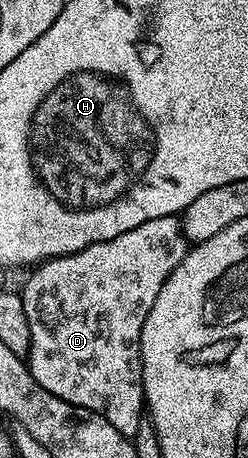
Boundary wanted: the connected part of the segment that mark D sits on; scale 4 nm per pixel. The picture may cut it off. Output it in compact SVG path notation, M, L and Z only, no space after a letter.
M166 216L165 218L153 218L150 222L141 222L141 226L133 226L133 230L125 230L125 234L117 234L117 238L90 244L85 250L74 252L71 256L54 256L52 260L42 261L32 271L36 272L28 278L27 285L21 288L25 318L29 318L29 334L31 335L31 348L25 354L25 359L37 386L45 386L45 390L49 390L49 394L57 394L57 398L65 398L65 402L69 402L73 406L81 406L85 410L93 410L97 414L101 414L101 418L105 418L105 422L109 422L115 429L121 430L121 434L133 438L137 434L137 426L145 418L143 367L139 349L141 326L145 326L145 318L149 314L149 310L153 310L153 302L157 302L157 294L161 294L161 288L171 277L173 270L177 270L179 263L187 257L188 251L189 241L183 234L180 217Z

